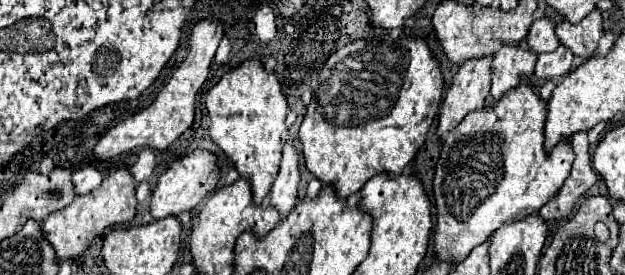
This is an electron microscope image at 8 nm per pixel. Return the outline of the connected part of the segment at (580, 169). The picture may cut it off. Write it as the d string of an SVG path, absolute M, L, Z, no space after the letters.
M576 133L572 137L574 163L572 163L570 177L564 181L558 195L538 211L538 215L546 223L548 221L560 221L560 219L568 217L574 211L580 197L596 183L596 171L592 169L586 137L588 137L588 133Z

